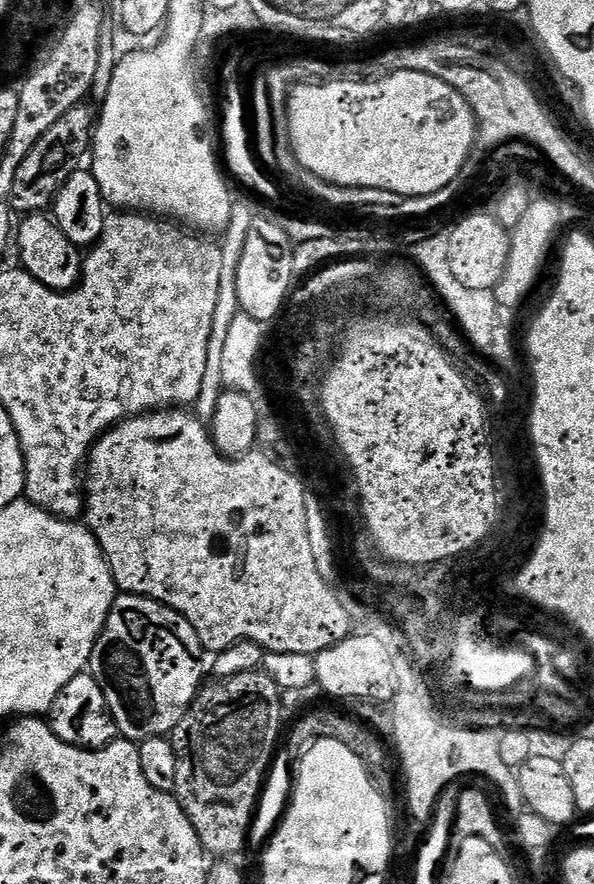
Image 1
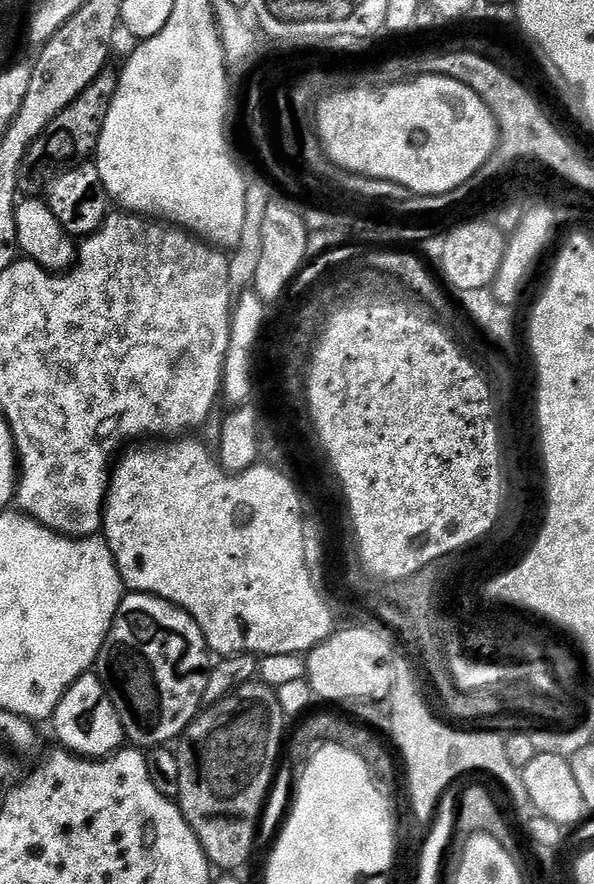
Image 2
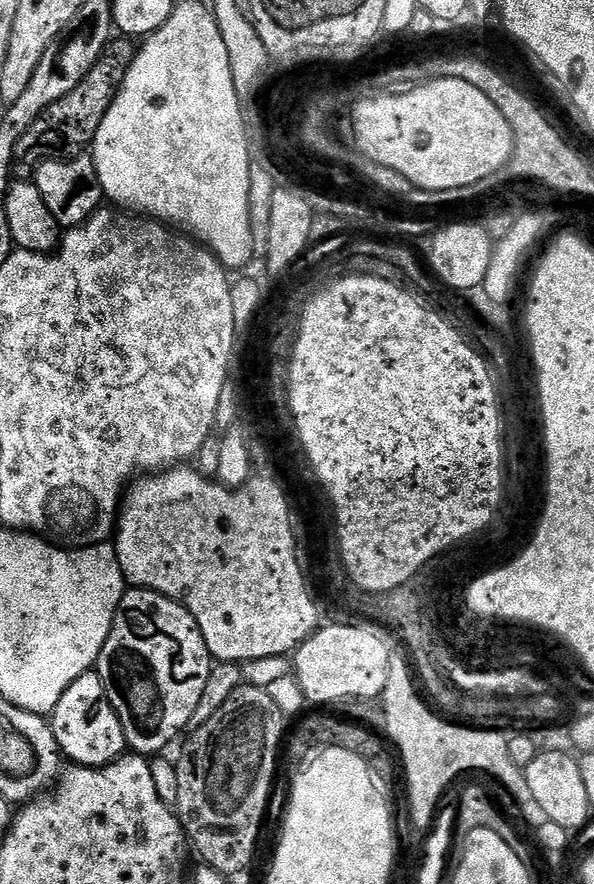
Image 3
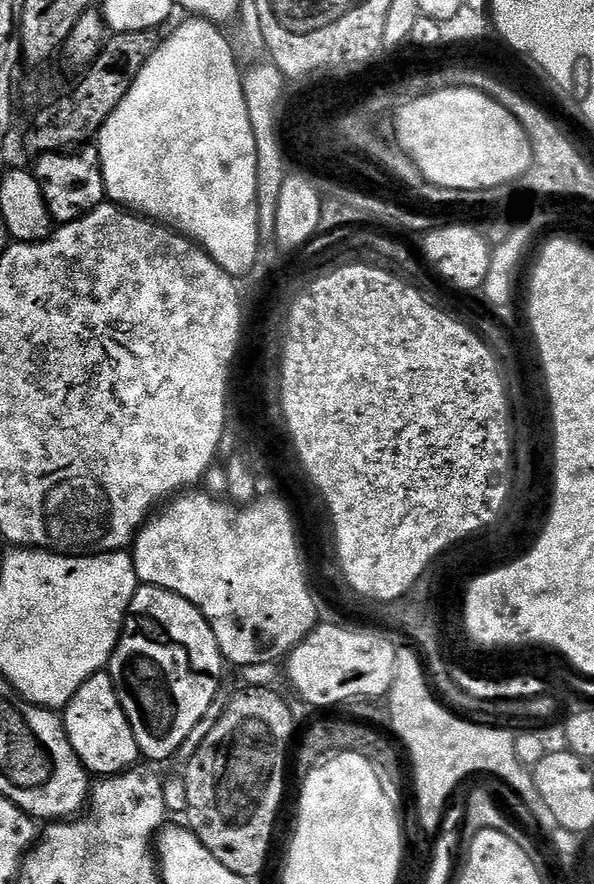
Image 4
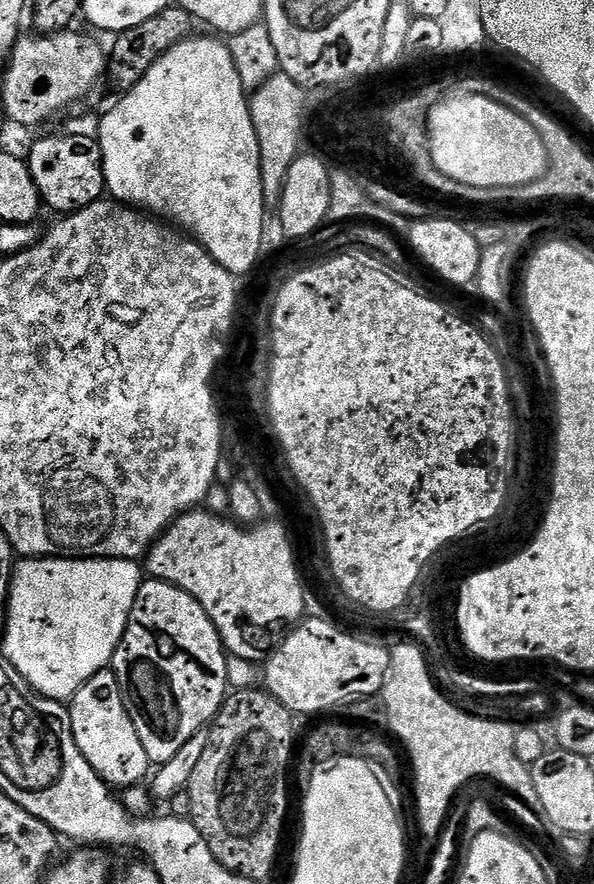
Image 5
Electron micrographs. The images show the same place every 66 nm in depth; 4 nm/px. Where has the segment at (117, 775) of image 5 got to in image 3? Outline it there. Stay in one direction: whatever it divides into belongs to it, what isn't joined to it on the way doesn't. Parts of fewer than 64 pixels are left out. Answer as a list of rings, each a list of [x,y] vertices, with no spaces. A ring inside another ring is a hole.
[[[95,670],[82,674],[82,678],[75,680],[70,690],[62,694],[51,714],[50,723],[61,752],[73,765],[81,768],[104,768],[119,760],[128,748],[122,722],[106,694],[99,672]]]

